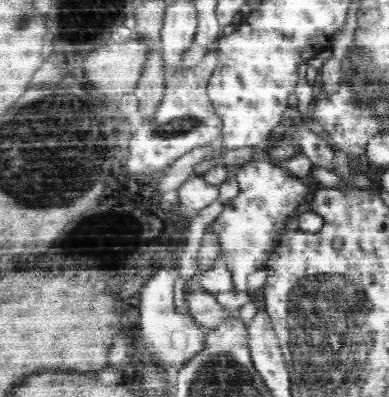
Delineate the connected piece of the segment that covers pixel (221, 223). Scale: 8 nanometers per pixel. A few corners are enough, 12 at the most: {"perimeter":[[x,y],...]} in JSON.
{"perimeter":[[286,163],[230,168],[240,192],[206,232],[234,290],[268,270],[315,186]]}

